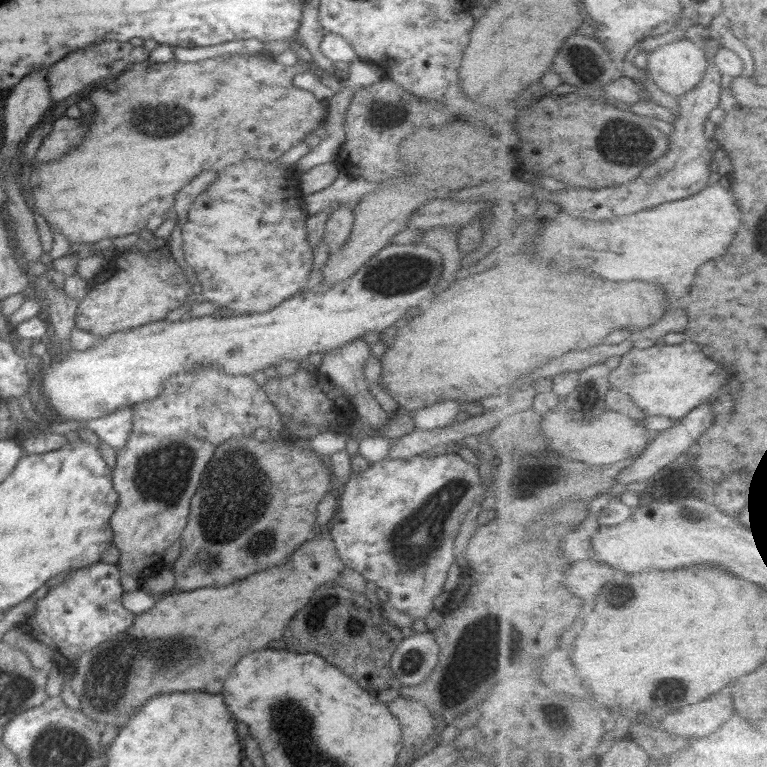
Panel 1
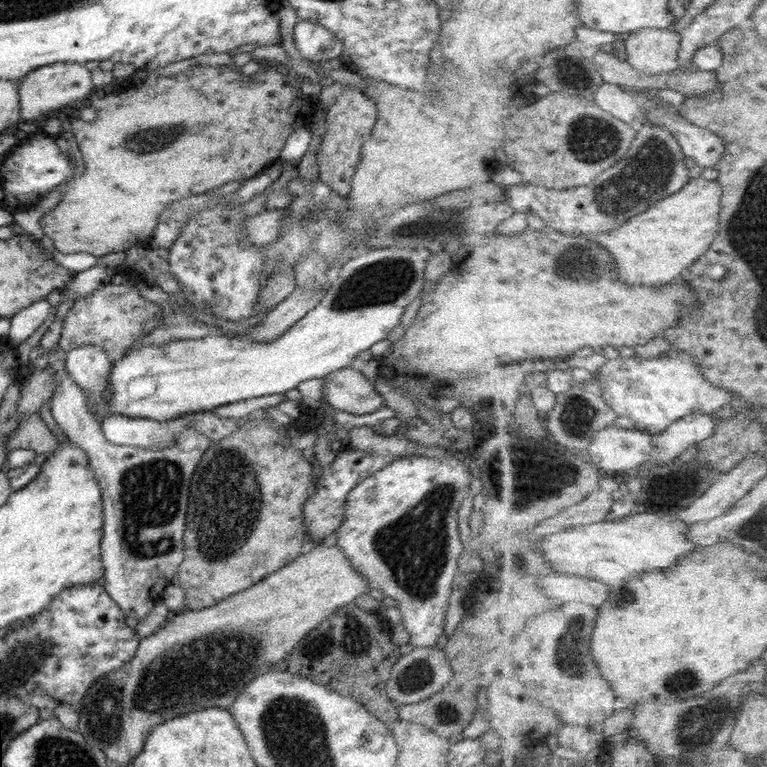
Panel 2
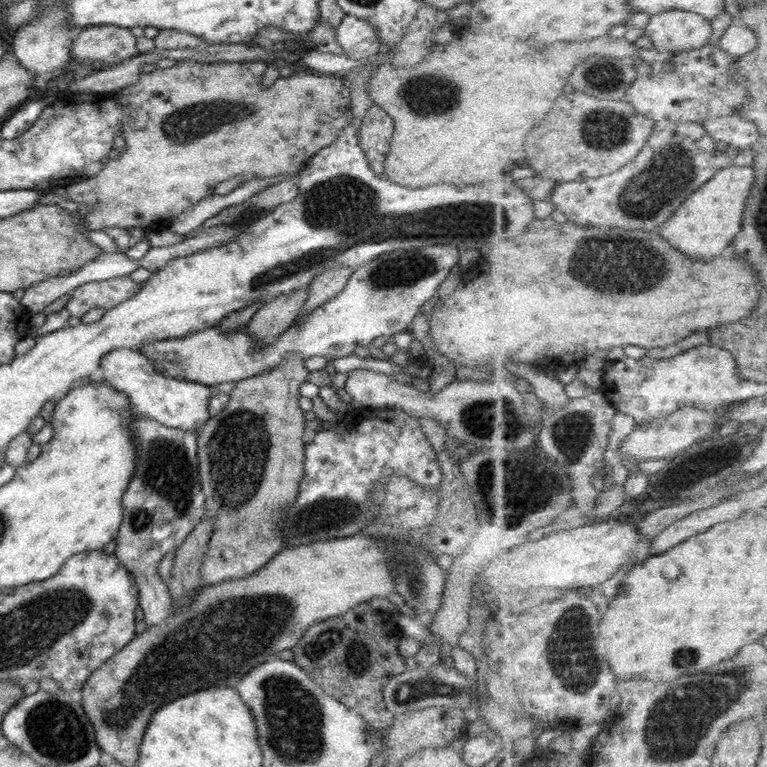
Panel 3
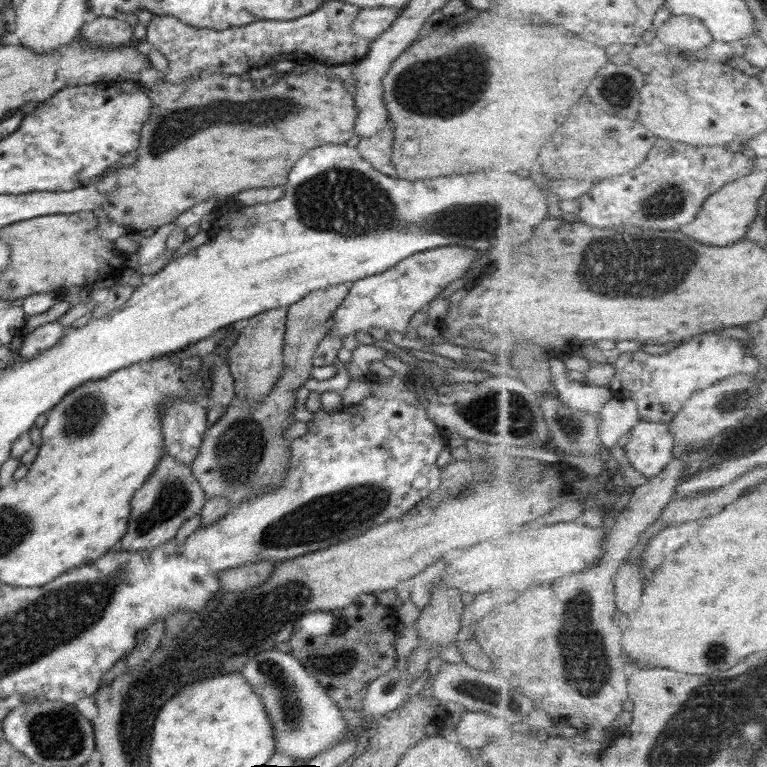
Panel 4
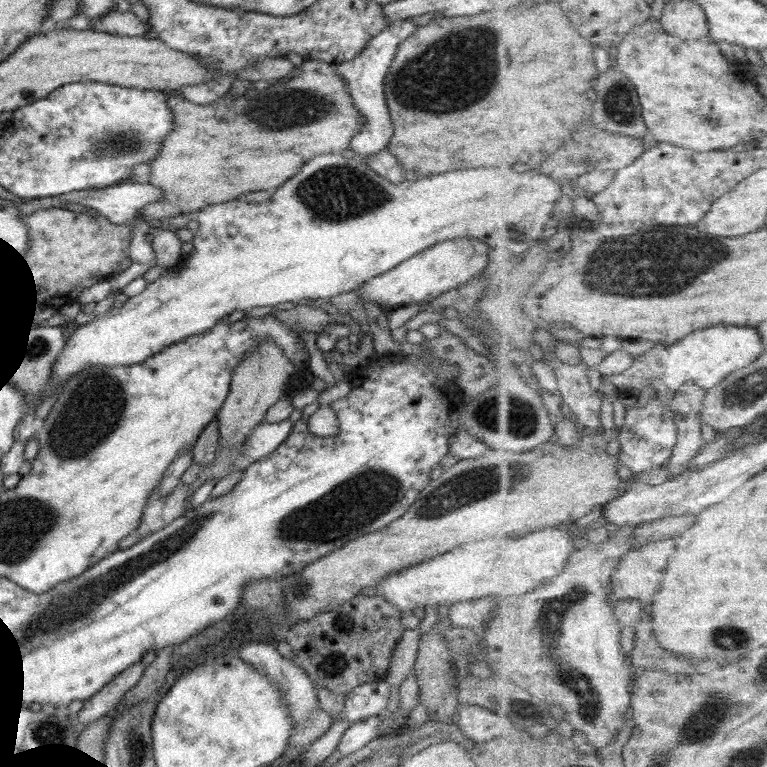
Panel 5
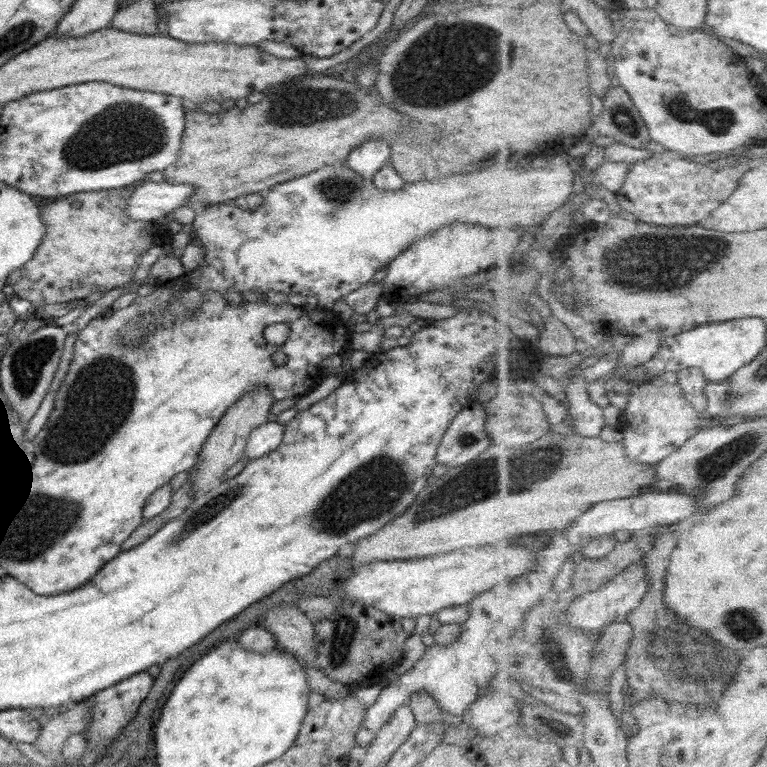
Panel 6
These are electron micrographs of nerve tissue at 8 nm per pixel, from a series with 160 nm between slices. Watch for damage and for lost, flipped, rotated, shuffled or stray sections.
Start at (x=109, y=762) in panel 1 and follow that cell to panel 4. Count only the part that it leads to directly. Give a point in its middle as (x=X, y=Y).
(x=215, y=734)

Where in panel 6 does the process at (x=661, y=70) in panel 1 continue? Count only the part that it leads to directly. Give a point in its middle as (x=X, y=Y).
(x=683, y=6)

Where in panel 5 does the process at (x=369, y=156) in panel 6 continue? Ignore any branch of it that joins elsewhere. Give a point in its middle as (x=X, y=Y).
(x=365, y=75)

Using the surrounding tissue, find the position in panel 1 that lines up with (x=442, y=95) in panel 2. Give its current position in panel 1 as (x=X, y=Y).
(x=467, y=95)

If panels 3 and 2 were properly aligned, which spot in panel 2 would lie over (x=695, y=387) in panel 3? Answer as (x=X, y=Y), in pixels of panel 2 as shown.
(x=680, y=392)

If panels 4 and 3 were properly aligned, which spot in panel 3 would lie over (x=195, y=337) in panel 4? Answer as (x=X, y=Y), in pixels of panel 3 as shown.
(x=196, y=332)

